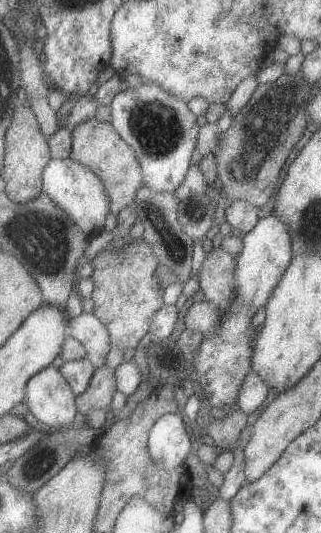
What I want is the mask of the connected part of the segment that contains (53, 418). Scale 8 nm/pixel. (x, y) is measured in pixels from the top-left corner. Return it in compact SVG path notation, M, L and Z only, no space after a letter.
M51 365L32 376L24 402L38 422L62 430L73 425L79 412L76 398L64 376Z

